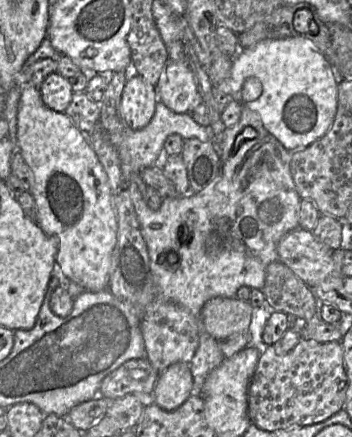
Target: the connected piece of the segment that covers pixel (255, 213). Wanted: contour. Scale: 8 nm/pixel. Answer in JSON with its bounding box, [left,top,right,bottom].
[128,105,302,394]

